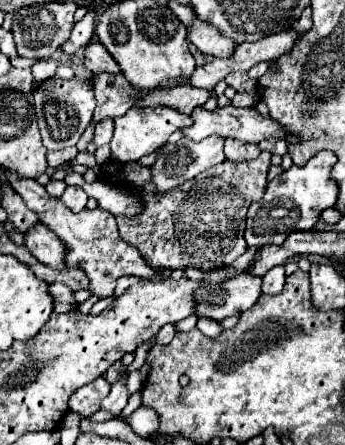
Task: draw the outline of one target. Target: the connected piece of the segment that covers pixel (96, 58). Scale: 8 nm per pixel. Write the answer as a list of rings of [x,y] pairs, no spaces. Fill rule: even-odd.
[[[92,41],[86,49],[84,49],[84,67],[88,71],[108,71],[108,73],[120,73],[120,67],[116,67],[116,61],[112,59],[112,55],[108,55],[108,51],[98,43]]]

